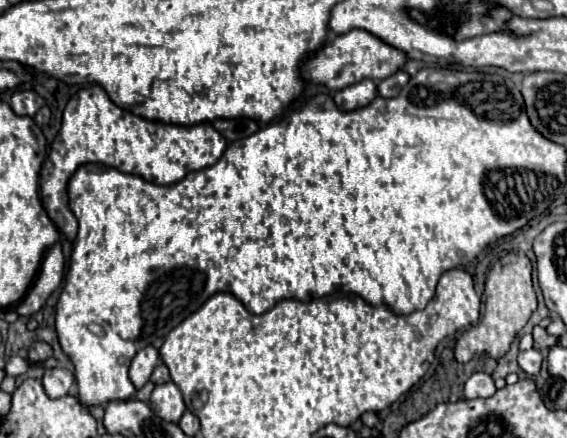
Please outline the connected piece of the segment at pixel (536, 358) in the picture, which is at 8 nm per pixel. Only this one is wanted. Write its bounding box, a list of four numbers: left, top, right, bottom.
[518,348,542,374]

